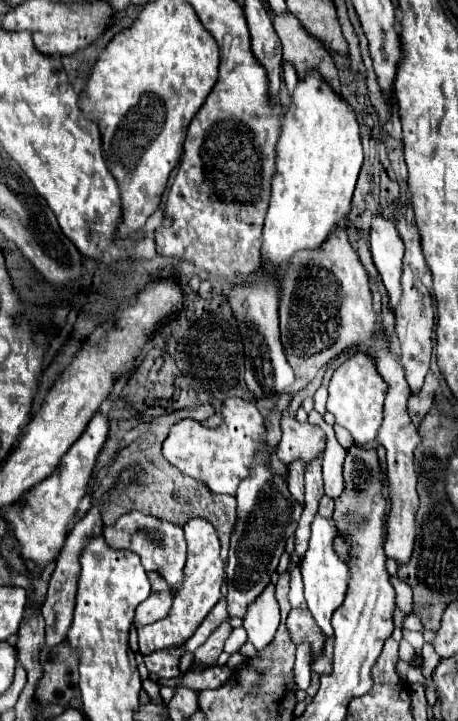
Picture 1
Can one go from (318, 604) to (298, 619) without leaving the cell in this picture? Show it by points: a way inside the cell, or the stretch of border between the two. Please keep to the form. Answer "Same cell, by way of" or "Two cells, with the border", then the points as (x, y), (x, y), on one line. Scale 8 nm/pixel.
Two cells, with the border (308, 609), (311, 611), (316, 627), (324, 636), (323, 647), (318, 655), (312, 657)

